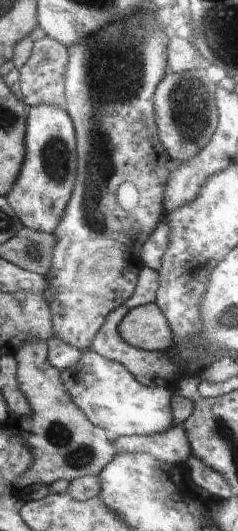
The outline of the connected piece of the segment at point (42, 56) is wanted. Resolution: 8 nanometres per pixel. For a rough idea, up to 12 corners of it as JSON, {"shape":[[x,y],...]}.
{"shape":[[48,36],[33,42],[19,68],[27,106],[67,112],[67,48]]}

